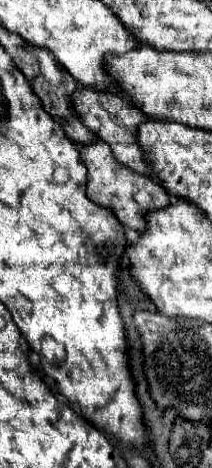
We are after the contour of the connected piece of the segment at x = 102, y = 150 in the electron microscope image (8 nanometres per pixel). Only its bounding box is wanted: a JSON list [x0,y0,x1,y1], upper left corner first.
[82,142,170,232]

